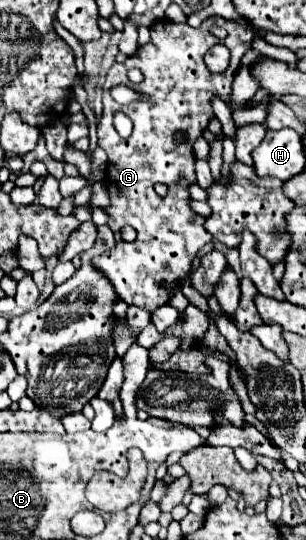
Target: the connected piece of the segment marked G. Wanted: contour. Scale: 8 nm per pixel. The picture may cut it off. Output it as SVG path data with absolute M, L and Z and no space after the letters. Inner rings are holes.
M208 18L200 28L160 20L150 26L150 32L150 42L134 56L130 56L124 64L116 62L108 70L104 84L104 114L98 124L98 146L102 146L108 154L104 186L112 202L106 212L110 214L108 226L116 236L116 248L94 258L94 266L106 274L116 294L124 302L142 306L146 310L154 310L168 302L170 294L160 288L158 282L164 280L172 288L174 284L184 280L190 274L192 260L198 250L212 240L210 232L206 232L206 228L202 226L204 218L194 214L188 206L188 186L196 180L196 158L192 144L202 134L208 120L214 116L210 98L220 96L222 100L228 100L230 84L240 66L240 58L250 48L250 42L254 38L248 28L242 28L224 18ZM210 26L226 28L228 36L224 40L216 38L210 32ZM214 44L224 44L230 50L230 66L222 74L212 74L202 60L208 48L212 48ZM130 68L140 68L140 72L144 74L144 80L140 84L132 84L128 80L126 72ZM116 84L124 84L152 96L152 102L146 102L146 112L142 112L144 102L120 106L120 112L124 112L134 124L134 132L128 140L120 138L112 124L116 102L110 96L110 88L114 88ZM178 134L182 134L186 142L178 142ZM156 182L168 186L168 194L164 198L154 192ZM126 224L130 224L137 232L137 238L133 242L124 242L120 236L120 230Z

